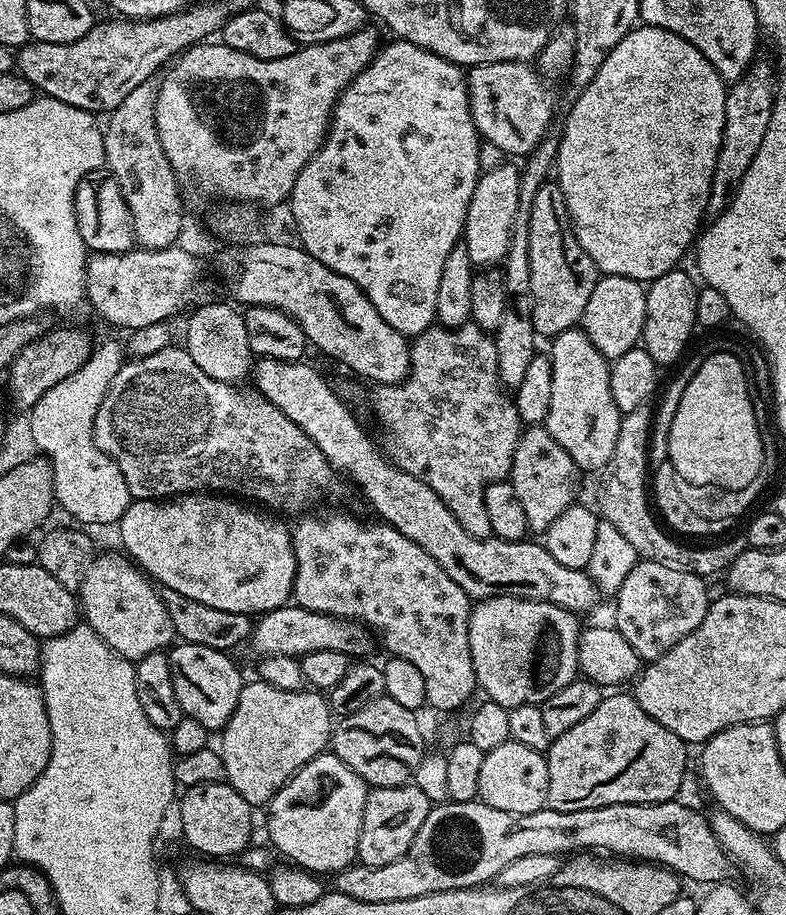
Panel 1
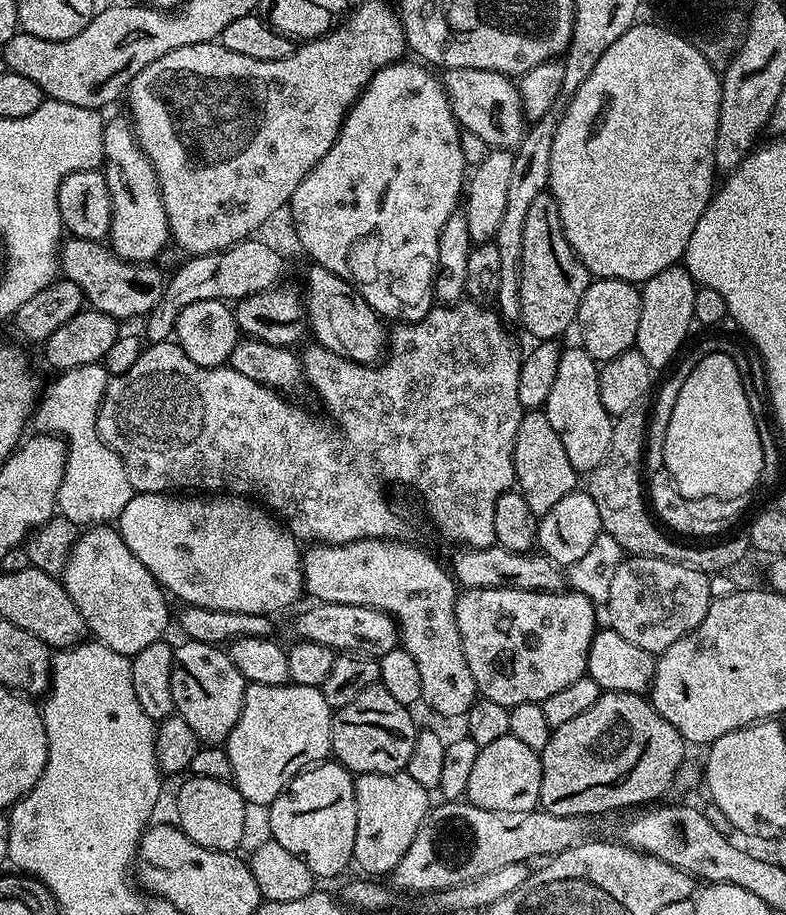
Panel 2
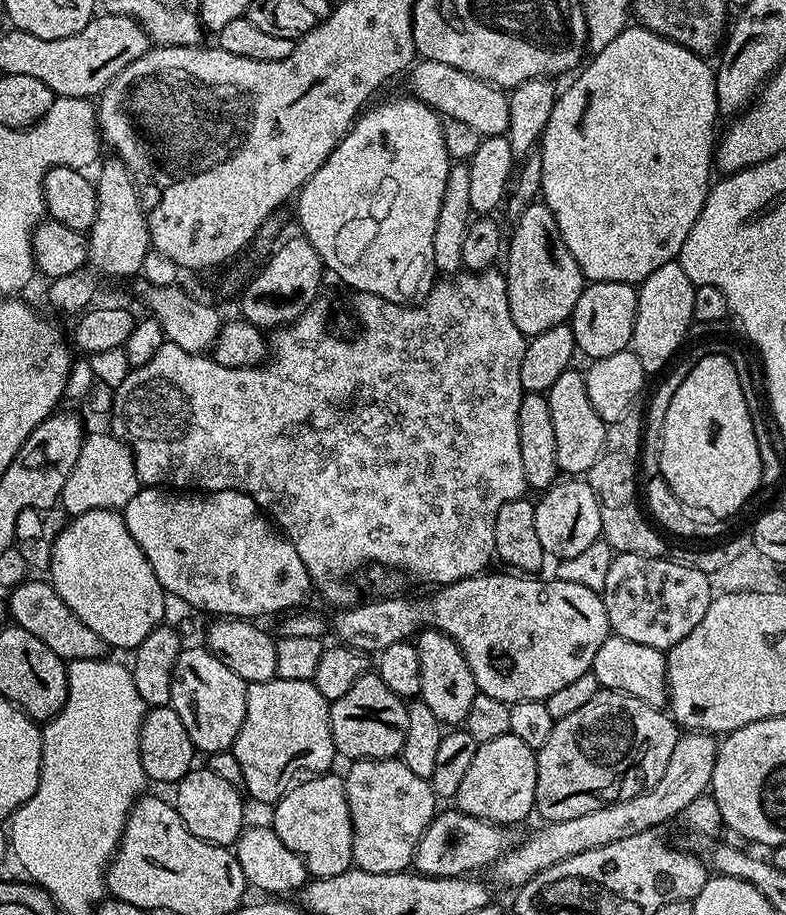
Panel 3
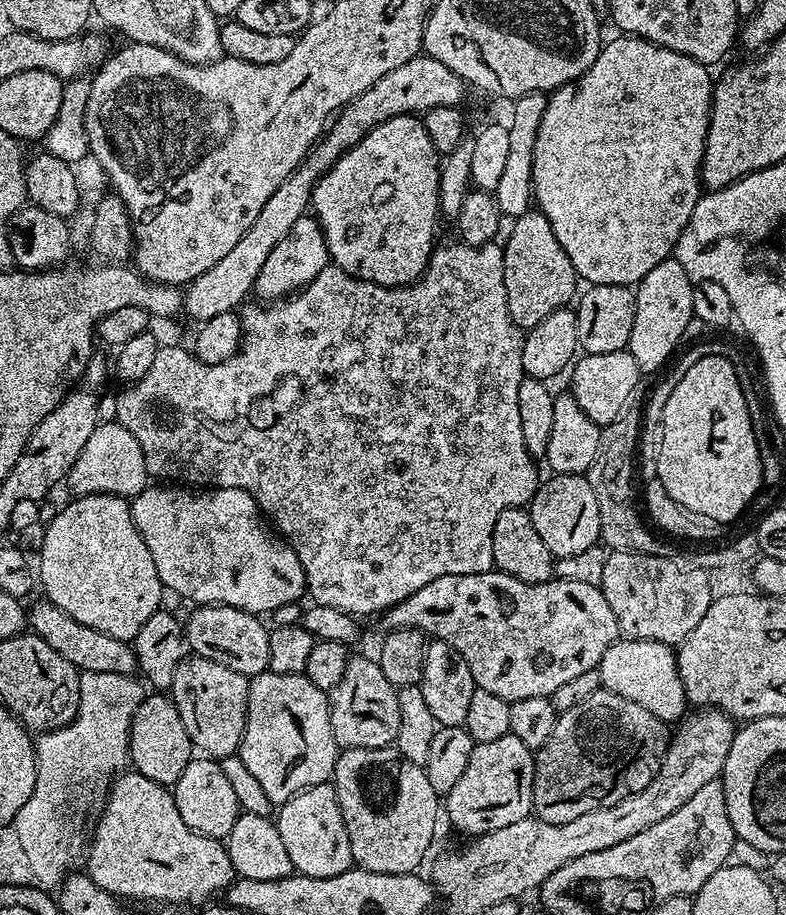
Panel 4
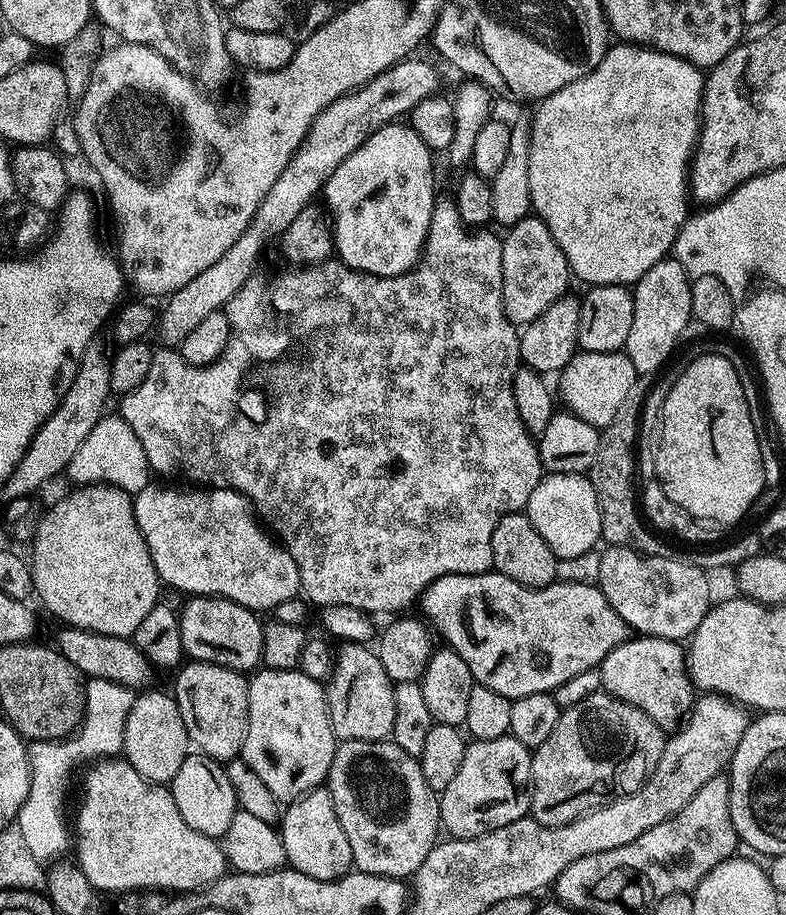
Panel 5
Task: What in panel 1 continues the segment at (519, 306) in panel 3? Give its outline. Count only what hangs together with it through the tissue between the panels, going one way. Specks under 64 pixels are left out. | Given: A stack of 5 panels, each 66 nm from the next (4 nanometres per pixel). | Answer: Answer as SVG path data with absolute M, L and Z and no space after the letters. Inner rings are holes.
M546 182L538 190L538 194L534 194L534 202L530 210L530 290L534 330L537 337L551 338L577 327L584 319L586 302L590 302L590 294L594 294L597 279L598 273L590 254L586 254L586 250L578 246L578 238L574 234L566 210L566 198L559 184Z

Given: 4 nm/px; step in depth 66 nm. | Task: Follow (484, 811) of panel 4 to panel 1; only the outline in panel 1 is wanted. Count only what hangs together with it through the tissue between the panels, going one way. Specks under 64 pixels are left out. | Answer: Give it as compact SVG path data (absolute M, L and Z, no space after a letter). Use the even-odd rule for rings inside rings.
M510 738L502 742L502 746L494 746L494 750L484 754L476 794L483 804L494 806L494 810L510 810L510 814L534 814L534 810L547 805L549 782L547 755L530 750L530 746L522 746L522 742L514 742Z

